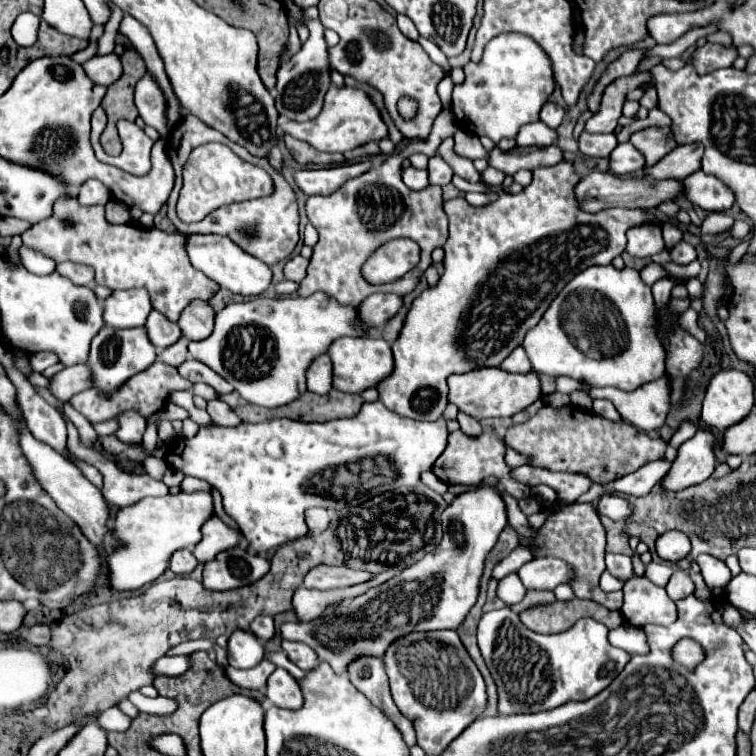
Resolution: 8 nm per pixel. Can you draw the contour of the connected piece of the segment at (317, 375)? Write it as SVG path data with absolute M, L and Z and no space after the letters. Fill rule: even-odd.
M321 354L319 358L313 360L311 368L307 370L307 390L325 394L331 390L331 380L333 380L333 366L327 354Z

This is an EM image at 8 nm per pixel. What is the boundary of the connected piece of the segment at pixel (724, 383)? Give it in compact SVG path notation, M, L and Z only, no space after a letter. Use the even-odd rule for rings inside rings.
M725 368L711 378L707 388L701 420L715 430L727 430L741 422L755 406L753 378L737 368Z

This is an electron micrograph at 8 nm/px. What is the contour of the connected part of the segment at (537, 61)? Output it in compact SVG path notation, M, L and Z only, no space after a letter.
M501 34L493 38L485 46L483 60L479 64L469 62L463 70L465 70L465 82L461 86L455 86L453 90L453 114L459 126L465 128L465 118L467 118L469 132L477 136L487 136L495 144L503 138L515 138L521 126L529 122L537 122L539 110L547 102L549 94L553 92L553 84L555 84L549 58L529 36L523 36L523 34Z

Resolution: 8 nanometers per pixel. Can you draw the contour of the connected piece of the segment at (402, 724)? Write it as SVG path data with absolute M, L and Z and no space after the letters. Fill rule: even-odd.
M363 656L355 664L351 664L349 676L351 676L351 682L355 684L355 688L361 690L373 706L381 708L381 712L397 726L405 744L413 746L415 744L413 724L399 712L399 708L395 706L395 702L389 694L389 682L387 682L387 674L383 668L383 660Z

